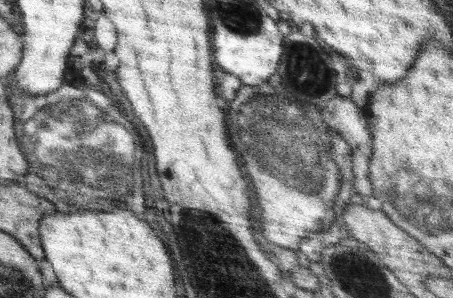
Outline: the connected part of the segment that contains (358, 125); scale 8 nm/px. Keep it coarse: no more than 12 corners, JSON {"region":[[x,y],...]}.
{"region":[[333,97],[321,117],[351,148],[351,171],[367,206],[381,210],[369,175],[372,137],[365,113]]}

